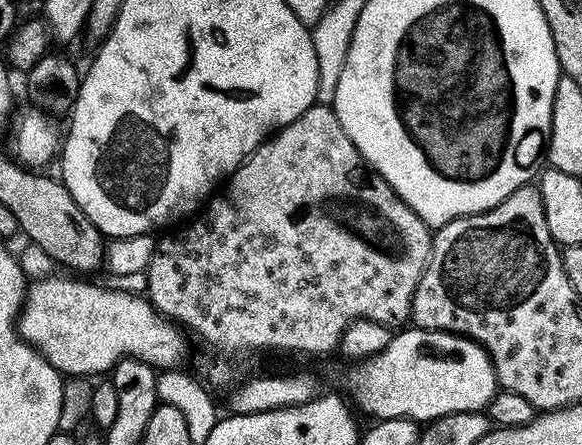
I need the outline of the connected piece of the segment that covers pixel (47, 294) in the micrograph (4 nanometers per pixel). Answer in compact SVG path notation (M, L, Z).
M48 276L30 283L17 323L24 342L34 346L54 370L64 376L91 376L87 374L110 371L115 363L126 357L148 362L156 368L175 368L182 363L179 361L187 350L184 331L176 323L164 318L146 297L107 291L94 281L77 282L73 276L55 277Z

